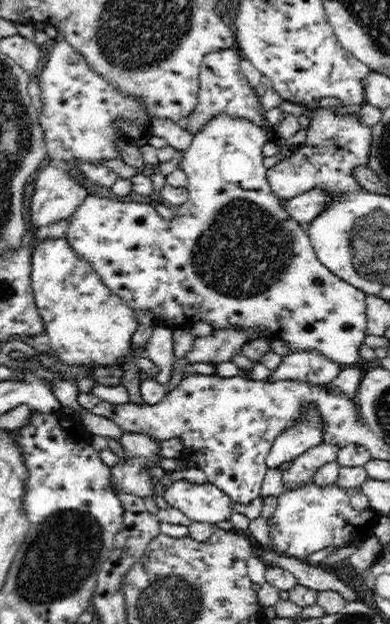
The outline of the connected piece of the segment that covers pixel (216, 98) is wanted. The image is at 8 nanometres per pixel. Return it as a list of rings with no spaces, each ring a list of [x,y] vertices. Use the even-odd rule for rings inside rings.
[[[234,45],[232,48],[219,48],[209,52],[200,67],[200,92],[197,106],[183,122],[184,128],[195,135],[215,116],[227,112],[235,119],[247,119],[257,125],[267,127],[264,120],[264,108],[261,105],[261,92],[254,90],[241,71],[241,54]]]

